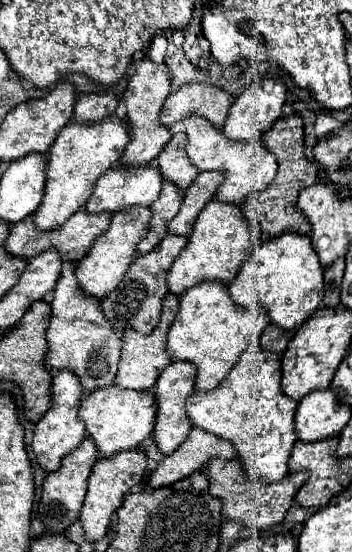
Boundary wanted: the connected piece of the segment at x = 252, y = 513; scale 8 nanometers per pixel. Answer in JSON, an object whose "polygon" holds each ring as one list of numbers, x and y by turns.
{"polygon":[[209,460,209,494,223,504,223,520,225,522,235,522,239,520,245,526,251,526,255,530,267,530,275,524,281,524,285,520,287,510,293,504,293,498,297,490,305,484,307,472,295,472,287,474,281,482,277,484,263,484,263,482,253,482,243,476,243,470,239,468,237,460]]}

